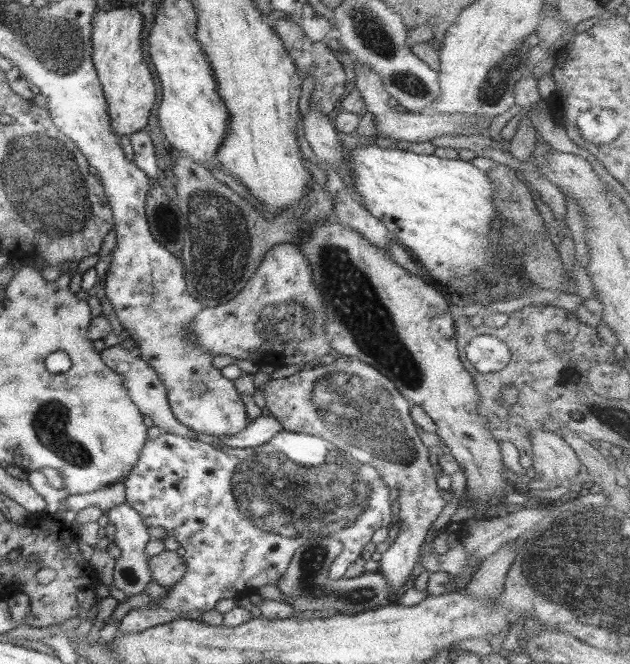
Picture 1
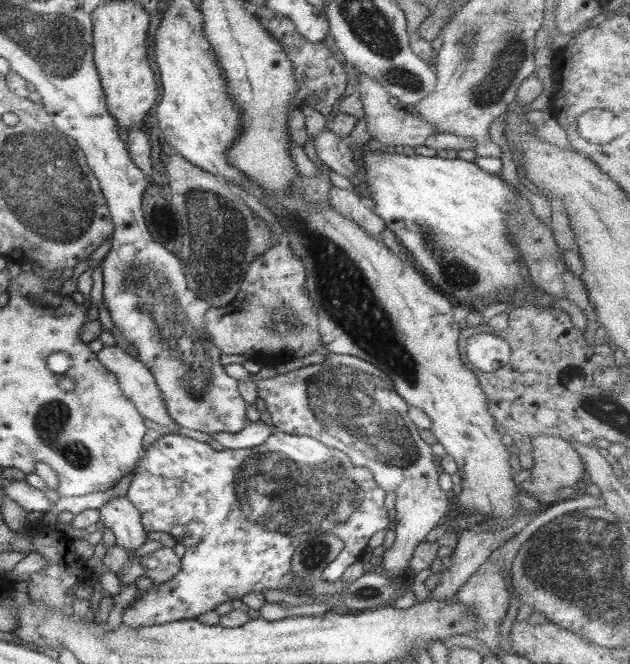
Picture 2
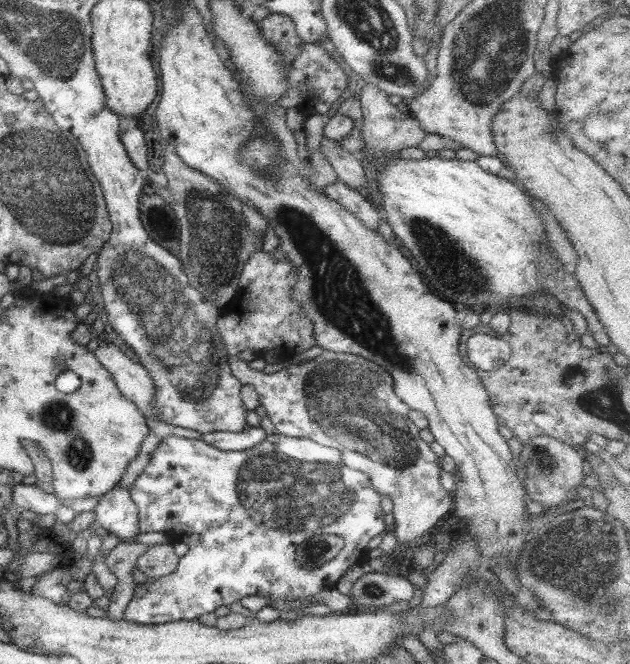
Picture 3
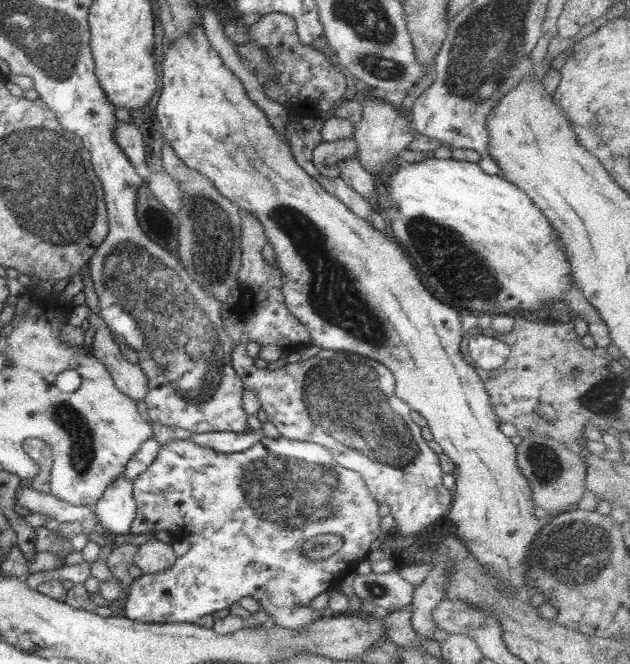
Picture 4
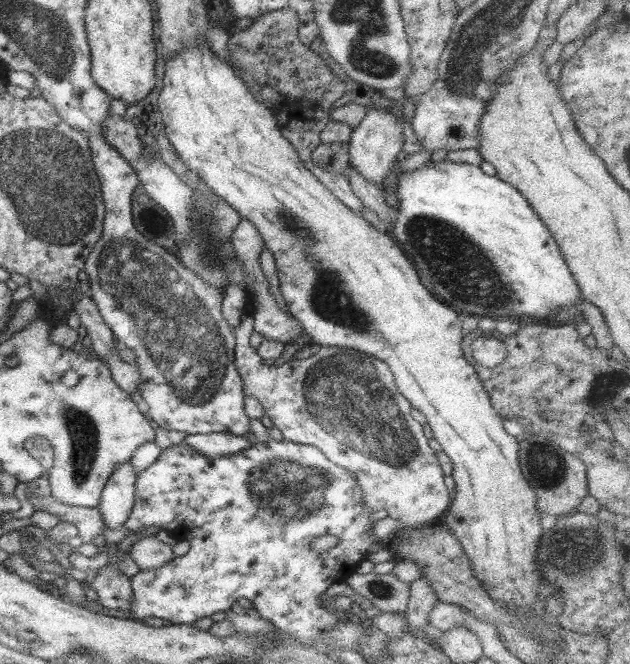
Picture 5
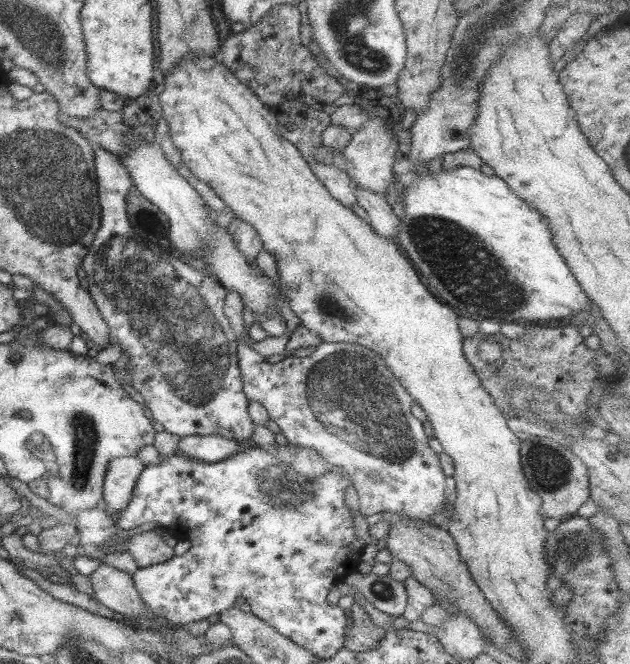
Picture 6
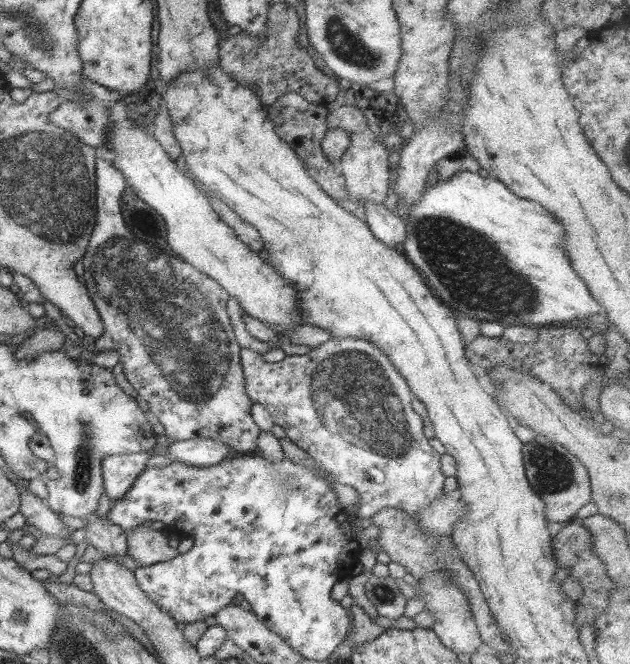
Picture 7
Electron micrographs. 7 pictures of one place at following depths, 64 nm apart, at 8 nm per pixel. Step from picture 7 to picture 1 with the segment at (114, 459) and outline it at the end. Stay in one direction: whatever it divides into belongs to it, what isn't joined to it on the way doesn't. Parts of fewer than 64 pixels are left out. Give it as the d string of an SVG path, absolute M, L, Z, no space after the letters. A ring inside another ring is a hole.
M124 502L106 511L108 522L116 526L114 541L120 548L120 558L116 560L113 572L113 585L127 596L146 592L147 584L152 580L152 572L148 568L146 548L150 538L148 527L144 524L140 513L133 506Z

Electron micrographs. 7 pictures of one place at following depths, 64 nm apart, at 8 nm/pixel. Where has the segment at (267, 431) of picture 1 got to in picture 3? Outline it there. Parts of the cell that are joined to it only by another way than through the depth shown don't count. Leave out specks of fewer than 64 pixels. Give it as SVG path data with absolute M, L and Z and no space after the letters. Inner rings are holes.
M248 426L240 432L207 432L202 435L202 440L224 452L238 452L254 448L266 437L266 431L261 426Z

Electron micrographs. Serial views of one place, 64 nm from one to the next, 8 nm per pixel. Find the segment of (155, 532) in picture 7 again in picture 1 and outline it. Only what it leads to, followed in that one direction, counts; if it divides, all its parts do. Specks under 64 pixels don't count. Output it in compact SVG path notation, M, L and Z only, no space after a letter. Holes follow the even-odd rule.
M167 549L158 555L149 557L148 568L152 572L152 580L166 588L180 581L184 577L184 573L188 571L183 557L179 556L176 551Z

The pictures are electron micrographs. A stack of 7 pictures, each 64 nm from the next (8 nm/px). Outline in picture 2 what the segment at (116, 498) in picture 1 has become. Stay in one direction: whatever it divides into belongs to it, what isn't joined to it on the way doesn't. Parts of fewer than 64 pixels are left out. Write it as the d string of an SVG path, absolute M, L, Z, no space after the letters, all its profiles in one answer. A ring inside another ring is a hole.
M128 473L128 475L122 477L118 482L116 487L110 488L110 490L106 490L106 492L93 492L84 494L84 496L63 496L59 497L56 504L51 507L51 509L44 514L42 517L42 522L50 523L55 526L57 516L60 512L64 512L68 510L68 512L72 512L72 514L77 515L84 510L96 510L102 507L108 499L112 499L112 497L118 497L118 495L126 495L128 492L128 488L130 486L130 482L132 482L132 473Z

